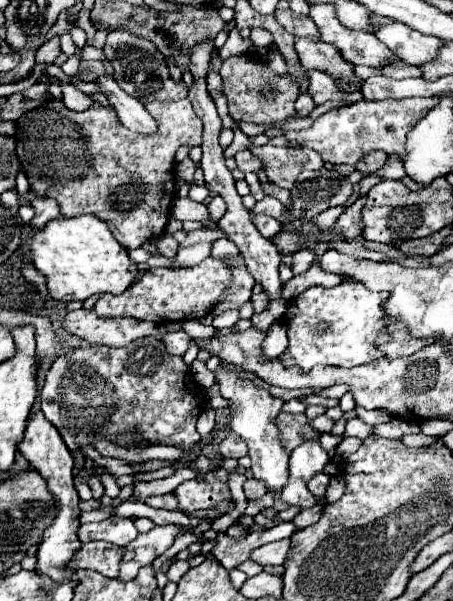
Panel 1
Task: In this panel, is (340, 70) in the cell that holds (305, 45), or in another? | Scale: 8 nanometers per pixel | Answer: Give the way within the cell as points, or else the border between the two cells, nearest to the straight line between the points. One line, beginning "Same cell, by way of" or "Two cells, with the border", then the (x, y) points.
Same cell, by way of (333, 66)

